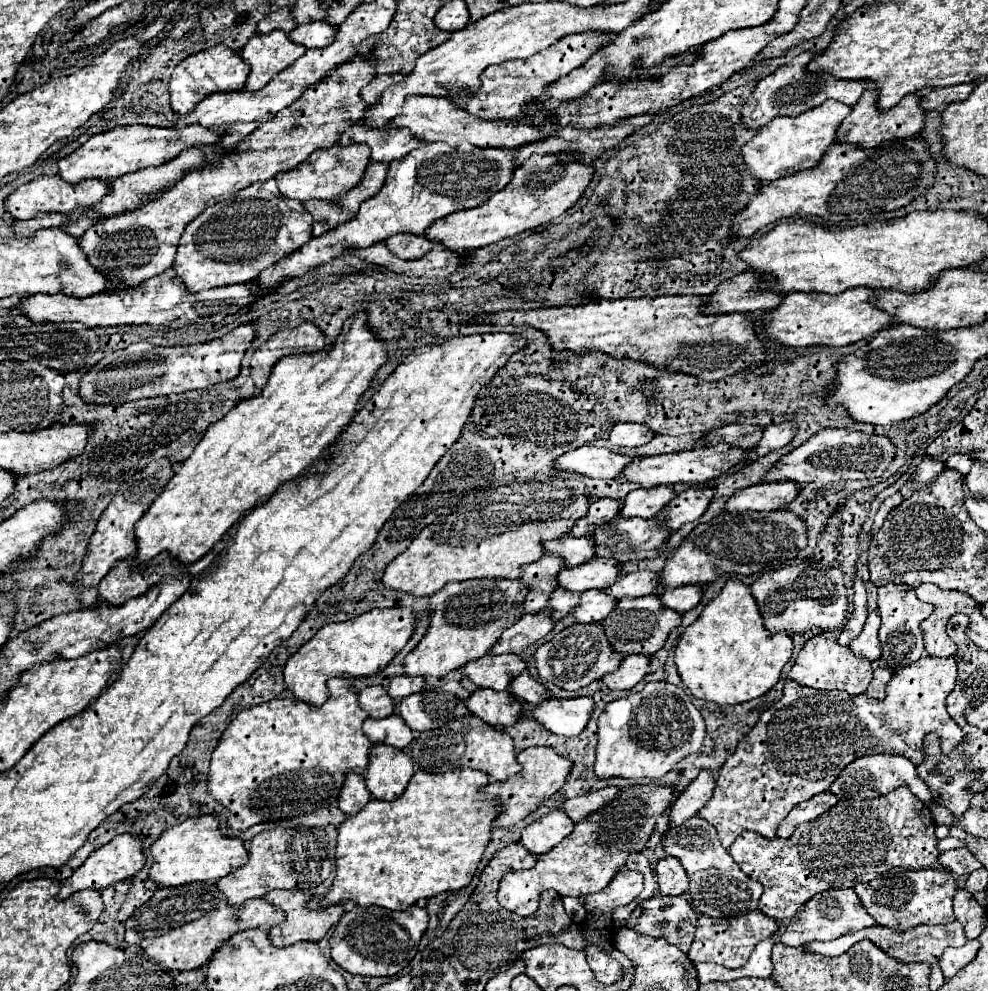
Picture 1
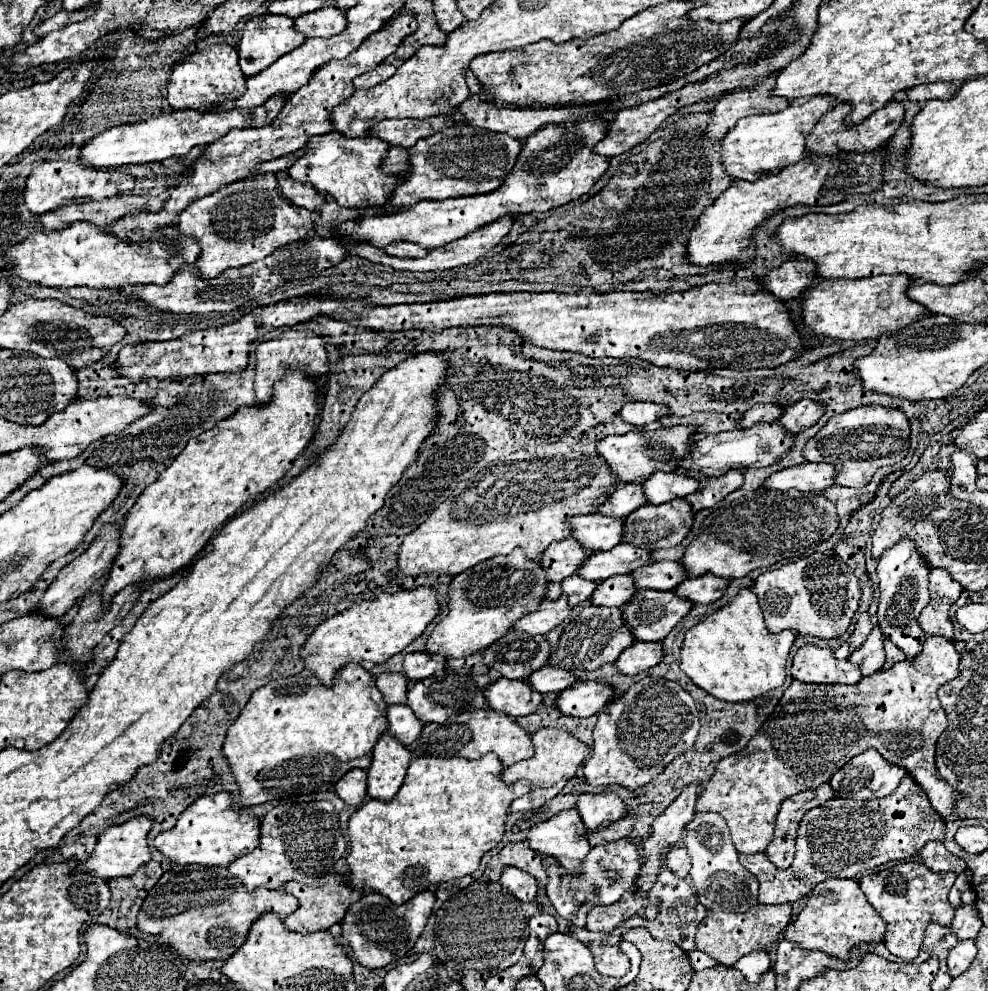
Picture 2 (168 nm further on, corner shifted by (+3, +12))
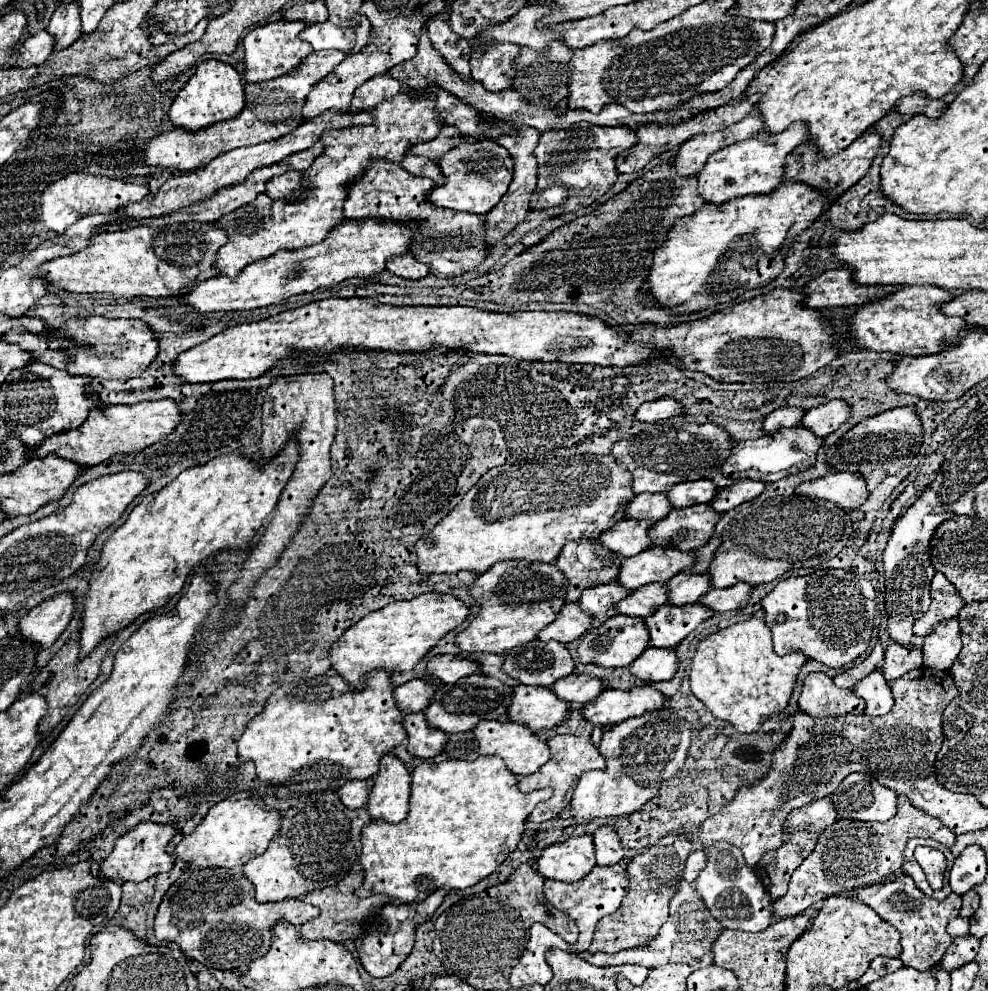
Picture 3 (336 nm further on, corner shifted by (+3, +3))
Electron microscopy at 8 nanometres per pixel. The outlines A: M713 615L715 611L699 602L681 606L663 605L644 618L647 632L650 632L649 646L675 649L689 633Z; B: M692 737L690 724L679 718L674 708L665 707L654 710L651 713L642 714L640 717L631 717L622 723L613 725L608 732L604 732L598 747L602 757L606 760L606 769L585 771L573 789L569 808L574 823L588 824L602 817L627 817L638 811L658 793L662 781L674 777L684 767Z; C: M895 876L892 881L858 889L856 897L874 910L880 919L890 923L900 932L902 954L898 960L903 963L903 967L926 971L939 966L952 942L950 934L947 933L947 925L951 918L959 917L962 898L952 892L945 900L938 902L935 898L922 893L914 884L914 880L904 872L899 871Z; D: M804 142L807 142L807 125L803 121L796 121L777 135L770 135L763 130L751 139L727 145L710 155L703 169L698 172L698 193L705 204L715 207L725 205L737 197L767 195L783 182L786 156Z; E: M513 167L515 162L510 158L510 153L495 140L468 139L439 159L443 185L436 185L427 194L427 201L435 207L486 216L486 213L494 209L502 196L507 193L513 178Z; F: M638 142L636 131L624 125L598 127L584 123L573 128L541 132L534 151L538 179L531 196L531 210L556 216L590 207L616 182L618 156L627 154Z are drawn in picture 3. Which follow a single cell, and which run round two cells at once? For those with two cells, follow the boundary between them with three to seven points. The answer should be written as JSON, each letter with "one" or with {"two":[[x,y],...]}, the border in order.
{"A":"one","B":"one","C":"one","D":"one","E":"one","F":"one"}

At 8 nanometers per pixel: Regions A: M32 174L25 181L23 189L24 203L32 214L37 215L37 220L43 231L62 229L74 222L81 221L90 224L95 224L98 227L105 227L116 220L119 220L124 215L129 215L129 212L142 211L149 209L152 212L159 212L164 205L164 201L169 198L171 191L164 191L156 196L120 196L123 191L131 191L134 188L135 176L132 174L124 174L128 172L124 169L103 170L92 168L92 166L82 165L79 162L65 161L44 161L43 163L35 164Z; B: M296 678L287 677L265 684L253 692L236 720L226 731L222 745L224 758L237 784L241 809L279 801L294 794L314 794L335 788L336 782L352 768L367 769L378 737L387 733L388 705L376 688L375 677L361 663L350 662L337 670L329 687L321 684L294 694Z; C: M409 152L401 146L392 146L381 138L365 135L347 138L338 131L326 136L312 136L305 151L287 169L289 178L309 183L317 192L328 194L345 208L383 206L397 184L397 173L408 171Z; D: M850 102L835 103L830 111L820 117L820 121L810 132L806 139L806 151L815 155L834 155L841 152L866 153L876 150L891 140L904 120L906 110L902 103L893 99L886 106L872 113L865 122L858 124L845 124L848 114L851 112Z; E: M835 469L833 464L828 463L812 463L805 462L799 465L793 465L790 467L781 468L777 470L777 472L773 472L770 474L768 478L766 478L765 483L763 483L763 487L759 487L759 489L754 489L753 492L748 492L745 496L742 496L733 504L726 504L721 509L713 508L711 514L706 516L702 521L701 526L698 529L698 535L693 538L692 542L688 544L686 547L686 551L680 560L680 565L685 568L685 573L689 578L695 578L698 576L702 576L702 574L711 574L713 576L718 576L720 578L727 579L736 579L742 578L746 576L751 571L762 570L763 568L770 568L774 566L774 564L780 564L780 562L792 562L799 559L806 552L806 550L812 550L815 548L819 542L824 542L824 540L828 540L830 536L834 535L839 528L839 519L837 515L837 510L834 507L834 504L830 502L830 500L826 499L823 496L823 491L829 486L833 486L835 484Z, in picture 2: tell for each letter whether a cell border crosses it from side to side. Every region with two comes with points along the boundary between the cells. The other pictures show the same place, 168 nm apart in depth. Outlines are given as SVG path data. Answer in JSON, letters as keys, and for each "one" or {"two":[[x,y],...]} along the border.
{"A":{"two":[[118,195],[115,194],[108,198],[88,200],[82,203],[69,203],[37,215]]},"B":"one","C":{"two":[[389,145],[378,168],[384,173],[395,176]]},"D":"one","E":{"two":[[762,488],[779,490],[793,488],[800,491],[819,492],[821,494]]}}

